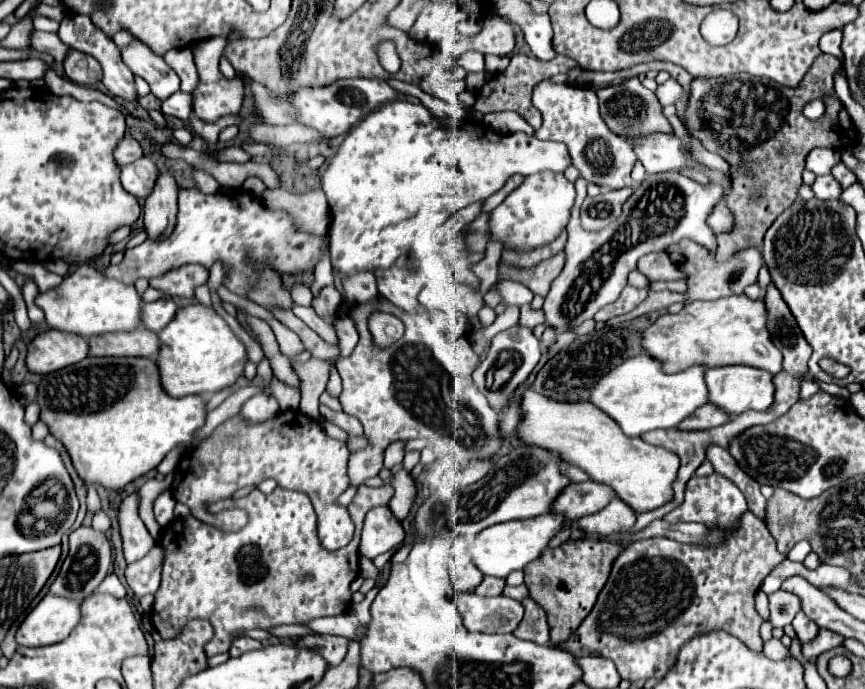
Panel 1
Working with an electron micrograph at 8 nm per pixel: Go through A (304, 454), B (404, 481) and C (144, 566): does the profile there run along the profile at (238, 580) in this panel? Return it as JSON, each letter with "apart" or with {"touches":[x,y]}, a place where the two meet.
{"A":{"touches":[316,519]},"B":{"touches":[394,491]},"C":{"touches":[161,566]}}

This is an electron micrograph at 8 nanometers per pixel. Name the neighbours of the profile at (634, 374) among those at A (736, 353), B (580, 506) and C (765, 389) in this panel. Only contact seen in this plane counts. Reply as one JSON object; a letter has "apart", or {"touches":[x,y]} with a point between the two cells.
{"A":{"touches":[675,371]},"B":"apart","C":{"touches":[706,385]}}

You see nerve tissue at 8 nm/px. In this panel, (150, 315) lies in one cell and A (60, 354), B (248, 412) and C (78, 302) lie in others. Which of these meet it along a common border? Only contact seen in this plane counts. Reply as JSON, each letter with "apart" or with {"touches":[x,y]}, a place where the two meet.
{"A":"apart","B":"apart","C":{"touches":[141,314]}}

